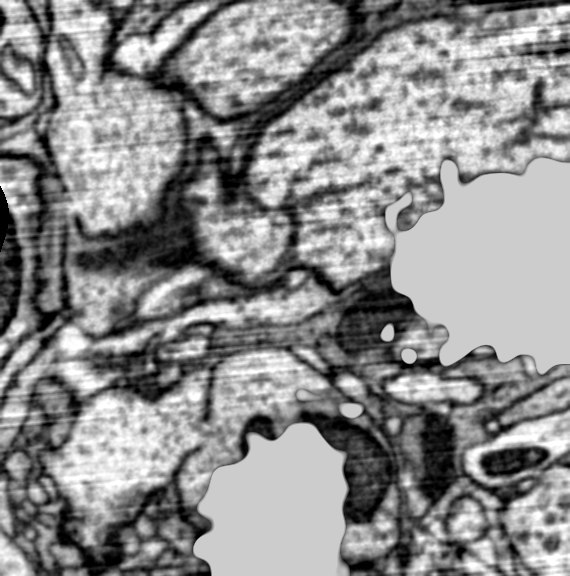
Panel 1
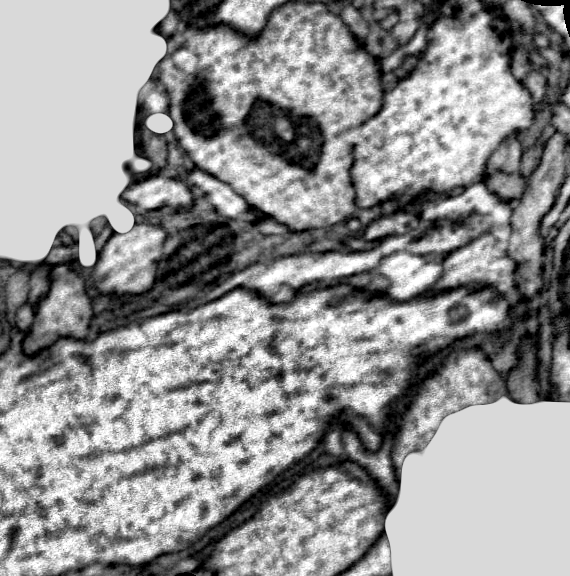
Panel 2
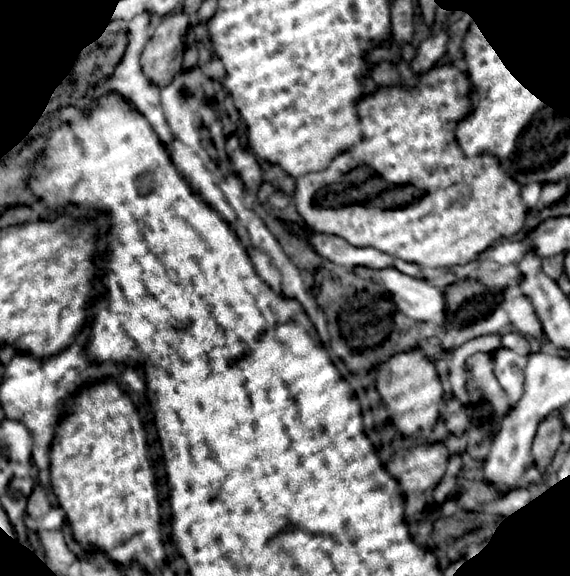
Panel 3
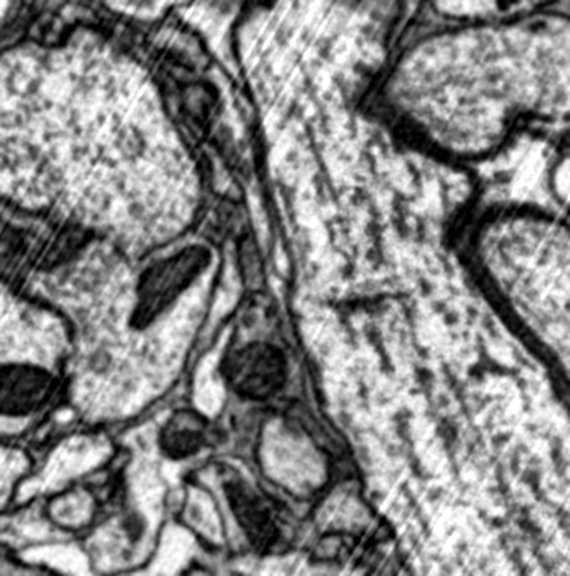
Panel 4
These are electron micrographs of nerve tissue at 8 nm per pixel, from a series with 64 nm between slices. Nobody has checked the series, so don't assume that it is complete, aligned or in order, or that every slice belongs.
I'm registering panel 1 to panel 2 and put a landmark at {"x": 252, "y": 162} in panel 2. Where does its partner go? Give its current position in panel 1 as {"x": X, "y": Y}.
{"x": 315, "y": 415}

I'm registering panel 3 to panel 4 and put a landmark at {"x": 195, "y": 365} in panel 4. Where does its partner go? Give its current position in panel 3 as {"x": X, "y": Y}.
{"x": 401, "y": 269}

